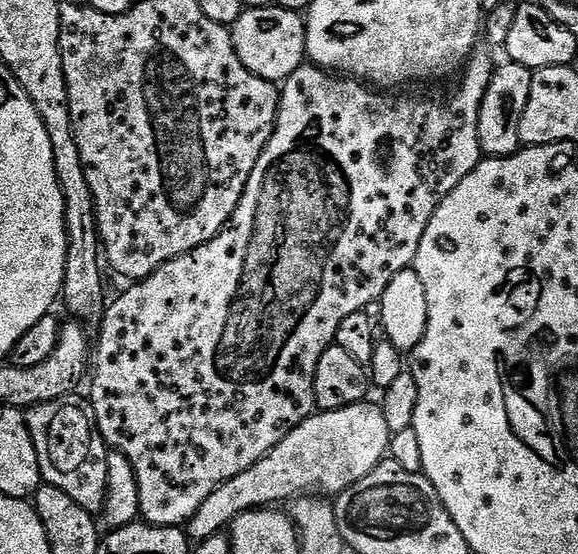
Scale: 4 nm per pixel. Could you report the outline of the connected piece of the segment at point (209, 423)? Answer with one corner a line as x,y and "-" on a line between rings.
475,51
466,61
457,81
458,89
447,100
417,100
414,96
383,94
365,83
353,78
339,78
317,66
297,68
281,85
274,133
264,154
260,154
260,162
256,162
256,170
252,170
252,178
248,178
240,206
236,206
234,217
222,233
204,246
160,266
148,278
131,283
130,289
107,307
97,329
98,357
95,355
92,360
94,381
90,384
88,399
107,449
124,454
136,470
141,519
145,523
156,524
159,528
185,525
196,510
204,506
208,494
236,478
236,474
244,474
248,466
256,466
256,462
270,455
293,428
315,415
316,362
320,362
320,354
334,343
340,322
344,322
348,314
369,309
369,304
377,305
392,278
413,265
424,230
428,230
428,222
432,222
432,214
436,214
440,202
444,202
444,198
448,198
448,194
452,194
452,190
456,190
456,186
460,186
484,158
478,133
480,106
494,77
496,60
482,51

